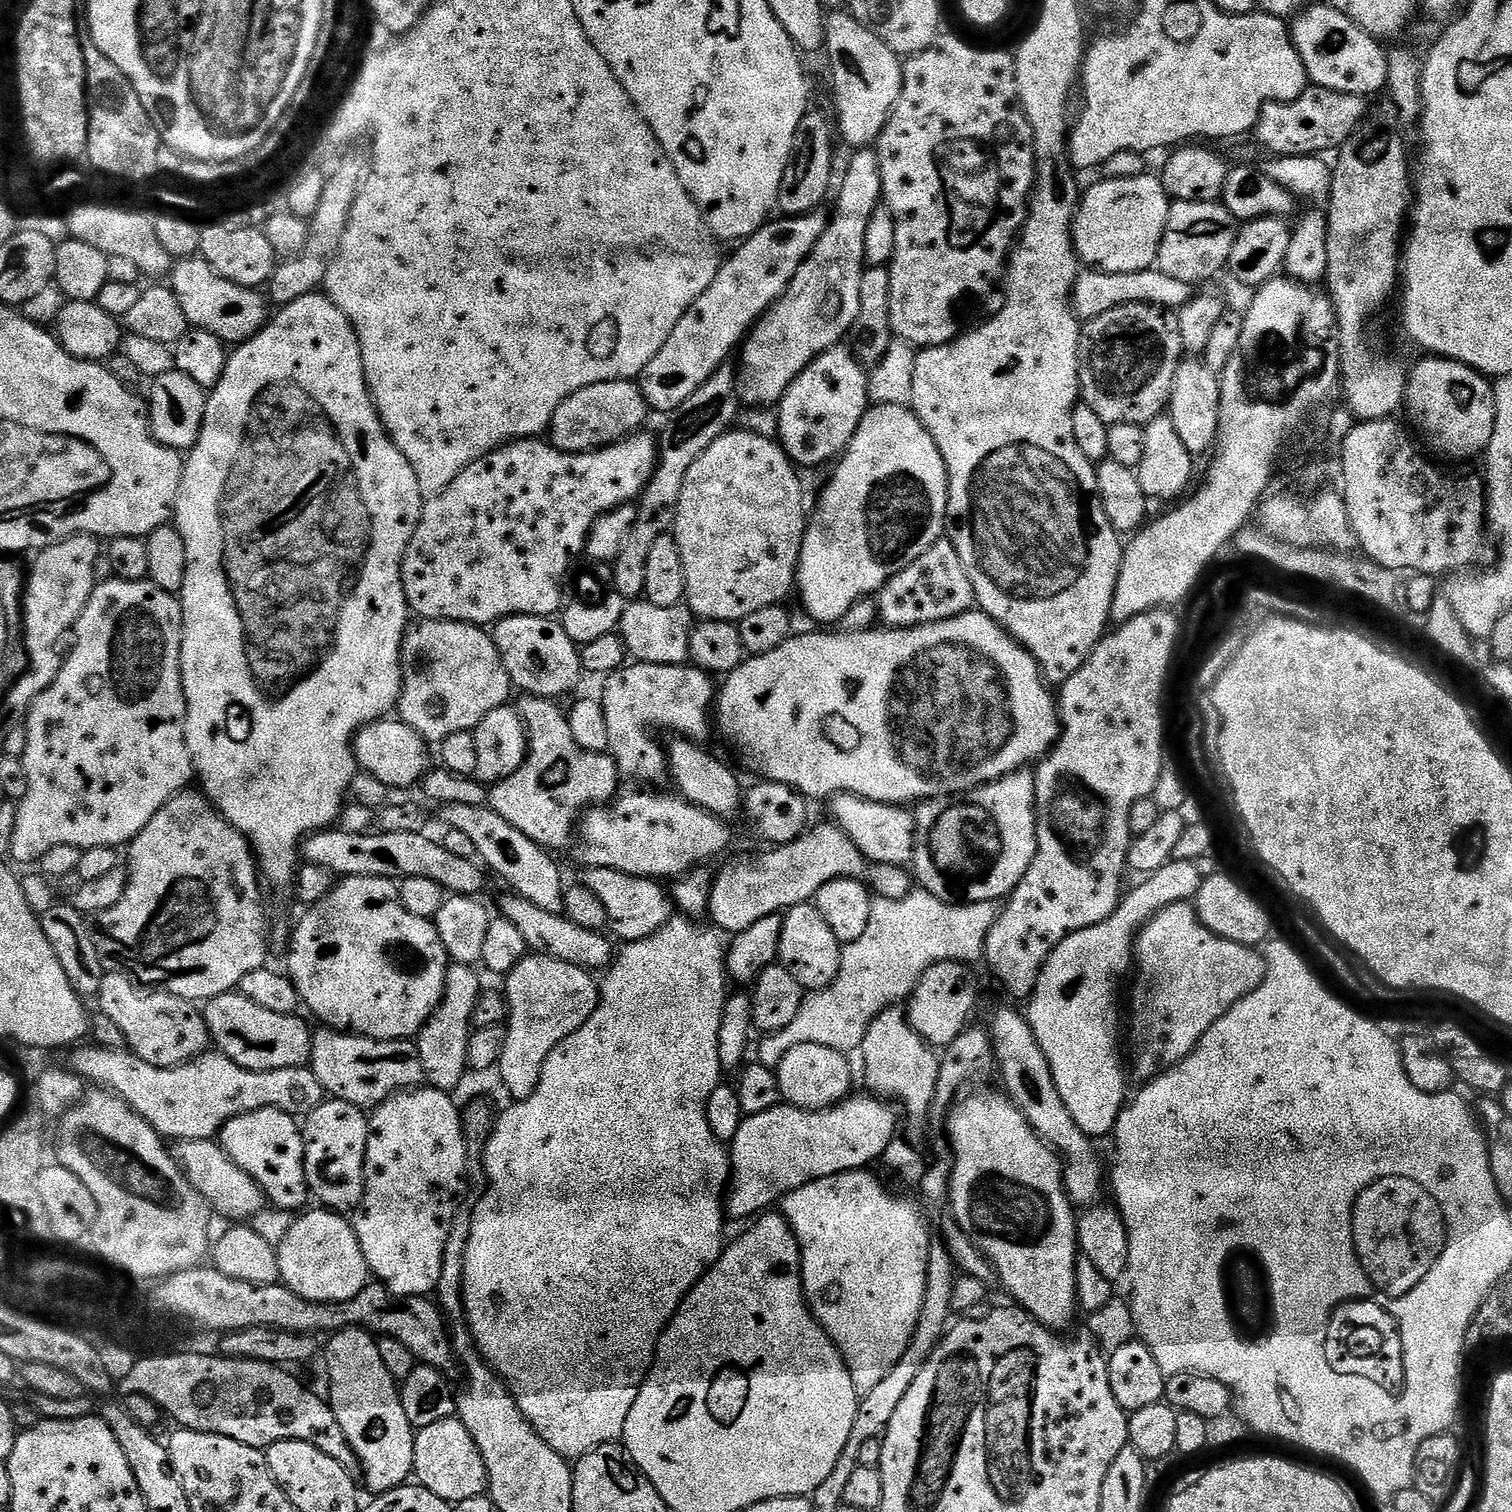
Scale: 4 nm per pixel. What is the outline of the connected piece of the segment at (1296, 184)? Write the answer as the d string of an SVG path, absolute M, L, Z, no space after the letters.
M1323 155L1314 156L1272 156L1265 164L1262 171L1278 186L1282 186L1297 201L1313 204L1316 208L1308 208L1304 213L1299 213L1300 221L1292 228L1290 247L1286 250L1286 262L1283 271L1291 279L1300 284L1319 285L1326 277L1326 234L1328 233L1328 195L1332 189L1333 165L1328 164Z

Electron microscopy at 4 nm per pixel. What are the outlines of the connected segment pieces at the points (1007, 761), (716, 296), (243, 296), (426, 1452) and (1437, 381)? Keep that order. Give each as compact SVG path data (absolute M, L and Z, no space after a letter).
M973 610L949 620L919 624L913 628L887 629L873 626L862 632L839 631L832 633L832 630L817 630L801 636L793 634L786 642L782 642L782 646L778 646L778 650L745 659L744 663L723 677L714 705L715 727L718 732L720 728L725 742L740 755L741 762L750 771L760 775L757 777L790 786L806 798L835 798L847 794L883 804L912 806L917 802L939 801L939 796L960 798L975 788L981 788L983 784L992 784L1011 772L1027 769L1043 760L1060 738L1062 729L1058 700L1046 683L1044 673L1040 671L1040 663L985 612Z
M817 210L804 216L776 219L769 219L737 247L740 249L729 260L727 257L721 263L706 294L682 314L682 322L674 326L674 334L666 338L666 346L662 346L646 365L646 370L642 370L638 383L653 413L676 412L694 390L729 363L728 355L741 347L756 321L784 295L794 274L798 274L798 266L806 262L818 238L822 238L830 216L827 211Z
M202 258L175 261L170 273L170 287L182 305L189 325L214 334L214 338L229 346L245 344L257 336L270 319L269 301L257 289L243 288L222 278L222 274L218 274Z
M459 1418L434 1422L434 1426L426 1426L416 1432L412 1470L420 1487L430 1490L430 1494L438 1494L438 1498L453 1506L458 1502L466 1502L466 1498L483 1496L488 1490L488 1471L482 1462L482 1454L474 1438L470 1438L470 1430L466 1430L466 1426Z
M1440 356L1420 358L1407 373L1408 389L1404 392L1404 408L1412 419L1411 427L1428 439L1428 444L1440 456L1448 460L1472 460L1487 452L1488 443L1494 434L1496 417L1496 393L1489 377L1481 376L1470 366L1457 360L1443 360Z

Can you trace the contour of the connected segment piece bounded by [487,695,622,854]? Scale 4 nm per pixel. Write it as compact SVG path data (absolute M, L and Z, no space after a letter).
M525 695L523 699L518 704L518 711L528 729L528 757L514 774L510 774L510 778L491 785L487 807L502 814L502 818L506 818L506 822L510 822L514 830L522 830L522 834L526 834L526 838L530 838L538 846L559 854L563 848L568 848L571 844L573 847L582 810L589 806L607 805L617 795L616 787L622 784L622 777L614 758L608 752L587 752L582 750L582 746L578 746L578 742L574 742L574 733L570 730L565 709L560 709L555 699L529 695Z

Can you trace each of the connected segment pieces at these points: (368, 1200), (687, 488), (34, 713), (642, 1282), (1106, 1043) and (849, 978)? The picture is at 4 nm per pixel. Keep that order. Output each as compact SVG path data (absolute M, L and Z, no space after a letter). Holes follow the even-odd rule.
M417 1086L382 1101L368 1116L364 1197L350 1223L356 1231L358 1246L362 1246L369 1273L395 1296L431 1297L435 1293L442 1274L446 1238L450 1238L450 1226L454 1226L454 1214L458 1214L458 1206L470 1192L470 1153L464 1136L464 1117L452 1099L449 1093L439 1092L434 1087Z
M729 430L708 447L706 454L690 466L686 473L686 482L682 482L682 494L678 494L676 507L676 523L671 535L678 542L678 554L682 554L682 570L686 570L686 603L692 609L693 617L700 620L731 620L738 622L746 618L746 614L754 614L754 610L762 610L771 604L780 604L788 595L793 595L796 584L796 567L800 564L800 551L804 541L806 527L806 508L804 512L804 488L800 485L801 473L792 460L775 439L759 436L743 430Z
M113 578L97 583L92 589L91 598L76 620L74 629L76 645L73 646L72 653L67 653L58 678L54 678L52 685L32 703L32 709L28 711L26 754L22 759L30 786L26 786L26 798L22 798L15 805L16 821L12 824L12 856L18 863L35 865L42 858L42 854L46 854L46 850L51 850L53 846L59 844L78 846L81 850L94 846L110 846L114 849L127 846L146 826L146 822L150 822L150 818L154 818L154 814L158 814L158 810L162 810L162 806L170 802L170 798L185 791L191 785L188 783L193 783L192 755L186 746L188 703L182 686L180 669L183 633L184 623L179 599L173 593L154 586L148 580L126 582Z
M683 914L673 915L672 919L666 922L666 926L662 926L650 938L625 943L621 947L624 949L621 952L619 949L615 953L614 965L607 971L605 976L608 977L602 980L600 984L600 1001L594 1010L594 1014L590 1014L590 1018L586 1018L586 1022L582 1022L582 1026L578 1026L578 1030L574 1030L574 1034L570 1034L570 1038L562 1041L549 1054L544 1065L540 1067L534 1094L530 1094L530 1098L515 1101L511 1105L513 1107L512 1128L503 1128L502 1123L496 1122L482 1151L484 1172L488 1175L488 1189L482 1192L477 1202L470 1222L470 1246L466 1246L466 1266L464 1267L464 1315L466 1323L472 1330L476 1348L480 1351L481 1356L485 1357L488 1363L492 1365L493 1369L500 1373L501 1380L507 1384L508 1389L512 1392L512 1397L515 1398L516 1404L522 1410L524 1417L530 1421L537 1434L543 1438L546 1446L550 1446L559 1456L564 1457L569 1462L579 1460L581 1456L590 1454L590 1450L594 1450L603 1444L615 1444L625 1435L630 1406L636 1404L638 1390L644 1388L644 1381L647 1380L648 1373L651 1372L653 1363L657 1359L661 1334L665 1332L669 1324L675 1321L677 1310L683 1305L684 1299L692 1291L694 1285L699 1284L700 1279L706 1276L711 1268L715 1268L718 1261L722 1259L726 1247L726 1239L724 1240L726 1208L724 1203L726 1189L732 1175L732 1158L725 1141L714 1138L714 1130L710 1130L710 1122L706 1118L706 1102L710 1098L710 1094L714 1094L716 1087L722 1083L722 1076L720 1076L722 1075L722 1069L718 1054L718 1032L722 1021L723 1008L726 1006L730 995L730 989L728 989L730 977L726 967L725 941L719 940L721 937L715 927L707 926L708 928L703 928L700 924L703 923ZM547 1088L552 1091L552 1096L544 1096L544 1091Z
M1174 858L1162 866L1162 870L1143 877L1139 883L1129 896L1127 893L1121 899L1110 918L1070 934L1055 948L1044 963L1036 989L1026 1004L1028 1024L1034 1030L1034 1038L1038 1038L1038 1046L1042 1046L1042 1054L1046 1054L1046 1062L1050 1062L1054 1086L1058 1086L1058 1094L1062 1094L1062 1102L1066 1102L1066 1110L1070 1110L1074 1122L1078 1122L1078 1127L1093 1138L1111 1137L1115 1133L1120 1112L1126 1103L1126 1060L1120 1057L1120 1012L1116 1009L1116 991L1120 988L1119 980L1127 972L1129 975L1133 967L1136 938L1140 929L1166 906L1195 901L1202 875L1196 862Z
M913 890L901 900L876 896L870 906L870 922L862 933L862 938L858 938L858 942L850 942L841 947L840 969L836 981L821 992L809 991L802 1006L798 1006L798 1015L794 1017L794 1022L790 1022L790 1026L786 1026L781 1032L767 1033L761 1039L764 1041L760 1044L758 1063L775 1070L779 1068L782 1058L786 1058L790 1050L794 1050L794 1046L807 1044L830 1046L845 1054L855 1053L866 1038L870 1022L874 1022L874 1018L878 1018L878 1014L882 1014L887 1008L907 1001L922 974L926 974L930 966L947 960L957 960L959 964L969 966L975 965L975 960L983 961L986 938L1000 916L1000 909L1001 905L995 900L973 904L947 904L934 898L934 894L923 890Z

